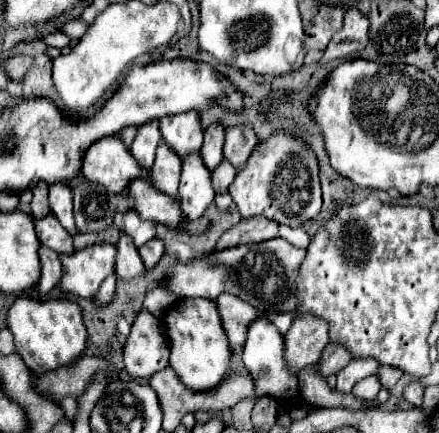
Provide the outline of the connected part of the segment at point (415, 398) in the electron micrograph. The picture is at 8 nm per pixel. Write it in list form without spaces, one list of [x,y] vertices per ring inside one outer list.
[[[413,380],[413,382],[403,390],[403,398],[405,398],[411,406],[419,408],[419,406],[423,404],[423,386],[421,386],[417,380]]]

